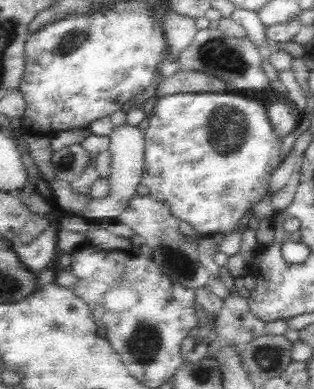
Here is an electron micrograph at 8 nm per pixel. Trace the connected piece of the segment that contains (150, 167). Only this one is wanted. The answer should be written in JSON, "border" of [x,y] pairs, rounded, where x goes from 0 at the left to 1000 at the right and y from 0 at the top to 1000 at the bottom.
{"border":[[[576,237],[567,242],[525,242],[500,254],[494,275],[475,296],[475,324],[459,334],[455,357],[462,360],[462,398],[455,416],[455,445],[449,470],[475,483],[475,499],[503,519],[513,519],[570,568],[602,571],[634,602],[656,604],[672,596],[732,591],[777,550],[790,530],[815,524],[847,488],[860,447],[885,427],[895,370],[866,344],[860,316],[847,298],[847,275],[815,257],[771,252],[758,242],[707,242],[707,237]]]}

